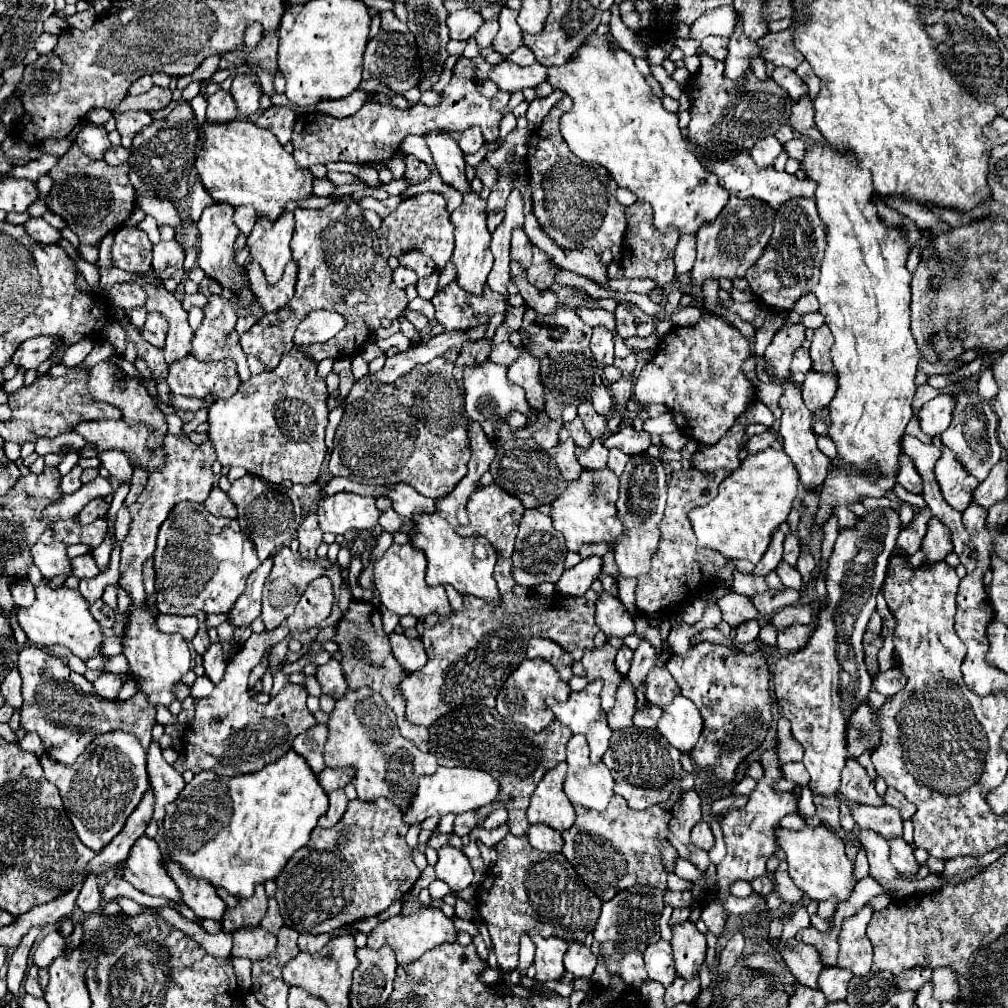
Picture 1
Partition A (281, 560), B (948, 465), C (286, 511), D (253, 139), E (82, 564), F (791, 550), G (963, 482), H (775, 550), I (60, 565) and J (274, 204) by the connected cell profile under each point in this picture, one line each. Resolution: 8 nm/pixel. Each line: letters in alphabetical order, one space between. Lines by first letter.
A
B G
C
D J
E
F
H
I

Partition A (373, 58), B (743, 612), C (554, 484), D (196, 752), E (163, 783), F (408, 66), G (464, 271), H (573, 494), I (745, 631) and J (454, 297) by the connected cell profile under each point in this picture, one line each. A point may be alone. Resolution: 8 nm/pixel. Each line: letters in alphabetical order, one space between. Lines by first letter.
A F
B
C
D
E
G
H
I
J

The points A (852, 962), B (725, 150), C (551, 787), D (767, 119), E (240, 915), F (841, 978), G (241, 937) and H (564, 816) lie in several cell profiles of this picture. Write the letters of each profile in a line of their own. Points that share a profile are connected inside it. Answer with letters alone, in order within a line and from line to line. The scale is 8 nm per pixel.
A
B D
C H
E
F
G

